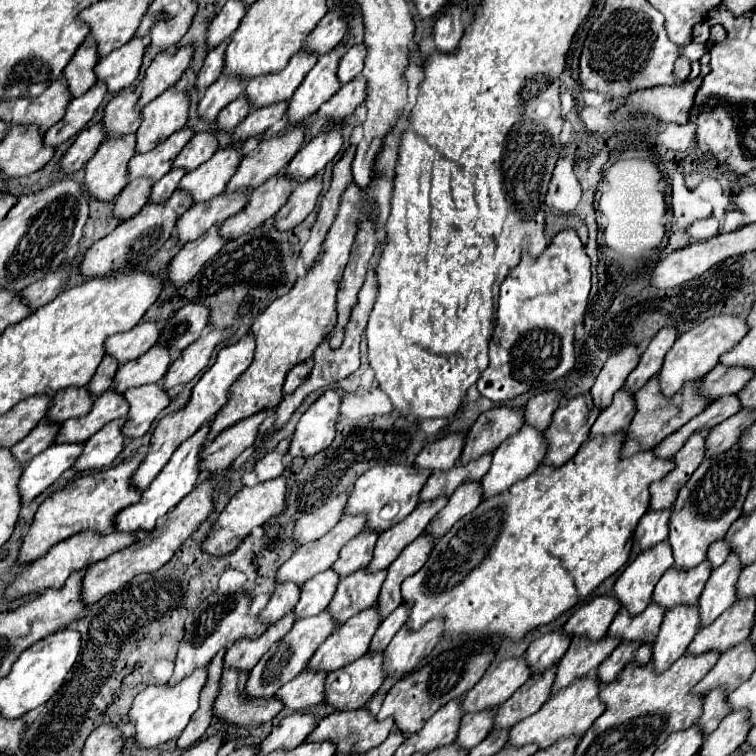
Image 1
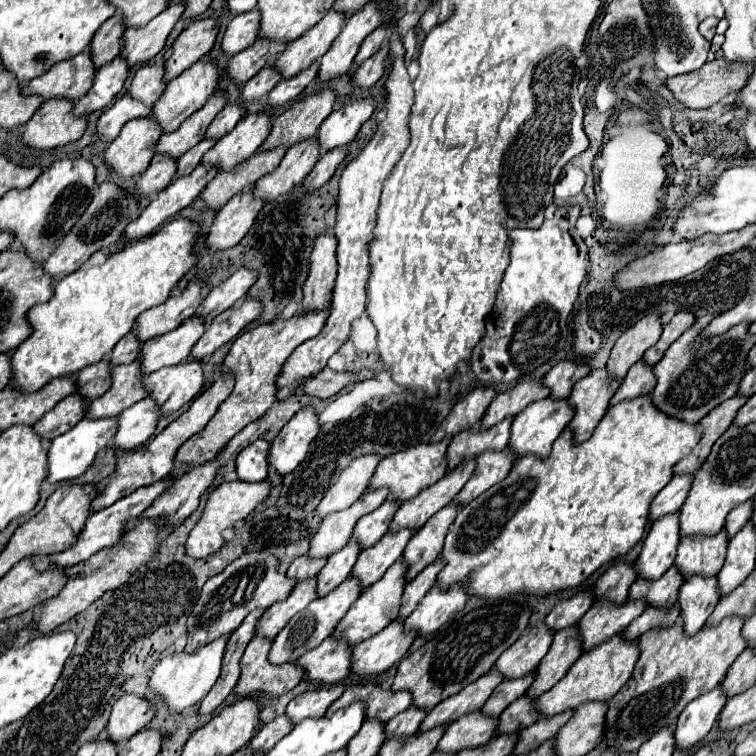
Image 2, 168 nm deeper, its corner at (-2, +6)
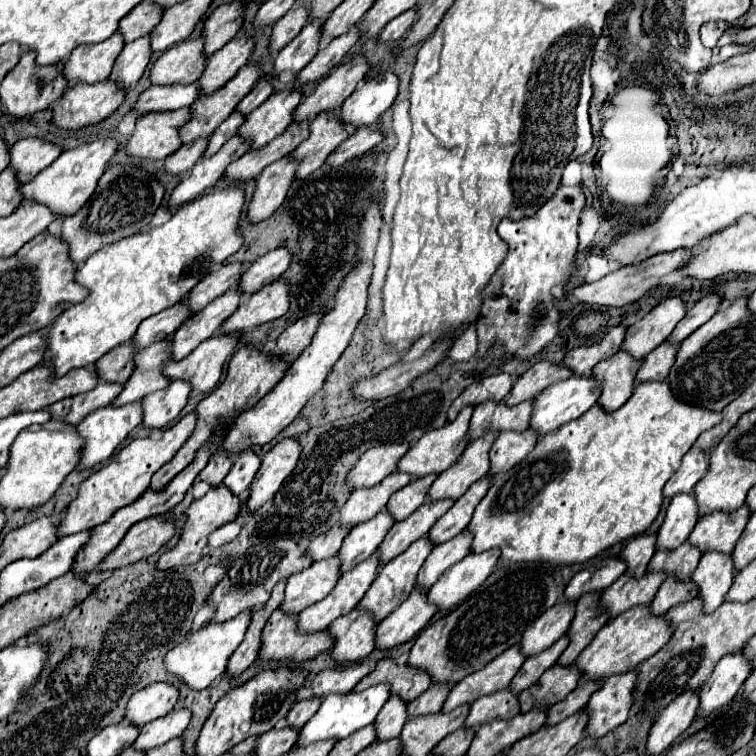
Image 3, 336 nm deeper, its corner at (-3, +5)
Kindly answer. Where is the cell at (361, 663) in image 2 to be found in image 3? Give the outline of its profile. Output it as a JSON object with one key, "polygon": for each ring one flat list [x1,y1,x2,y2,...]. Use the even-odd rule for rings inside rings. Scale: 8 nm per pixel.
{"polygon":[[414,588,410,598,406,598,392,614,388,614,388,618,378,624,376,646,394,648,402,642,408,642,430,622,434,614,436,608,428,602,426,594,420,594,420,590]]}

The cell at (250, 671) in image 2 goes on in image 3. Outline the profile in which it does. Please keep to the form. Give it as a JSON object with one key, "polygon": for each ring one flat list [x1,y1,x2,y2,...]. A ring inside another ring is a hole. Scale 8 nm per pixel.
{"polygon":[[278,608,270,616,262,632,260,658,274,662,302,662,316,658,328,648,332,648,332,638,328,638,328,630,302,634,298,632,296,616,290,616,282,608]]}

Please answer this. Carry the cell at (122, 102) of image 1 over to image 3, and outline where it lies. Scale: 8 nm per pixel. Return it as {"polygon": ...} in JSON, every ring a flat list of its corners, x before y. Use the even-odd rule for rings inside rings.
{"polygon":[[190,38,184,40,170,50,166,50,152,66,150,80,152,84,190,84,200,78,204,66,208,64,208,56,204,54,204,40]]}

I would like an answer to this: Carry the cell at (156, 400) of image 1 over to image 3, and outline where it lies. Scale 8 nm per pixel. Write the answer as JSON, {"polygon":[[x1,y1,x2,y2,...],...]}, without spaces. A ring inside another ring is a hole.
{"polygon":[[218,332,204,340,188,358,176,362,170,360,164,366,164,374,170,380,188,380,194,390,212,392,220,380,222,366,234,348,242,340,242,332]]}

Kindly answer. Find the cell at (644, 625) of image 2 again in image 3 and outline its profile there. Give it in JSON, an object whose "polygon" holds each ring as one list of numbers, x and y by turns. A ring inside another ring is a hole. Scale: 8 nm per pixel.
{"polygon":[[666,578,652,600,652,612,654,614,666,614,672,606,680,602,688,602,696,596,696,586,692,586,692,580,688,582,676,582,676,578]]}

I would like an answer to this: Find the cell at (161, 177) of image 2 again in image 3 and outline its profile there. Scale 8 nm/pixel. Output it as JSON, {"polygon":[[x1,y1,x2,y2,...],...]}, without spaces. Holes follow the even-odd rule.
{"polygon":[[198,138,188,144,182,144,180,150,176,150,172,156,166,158,164,168,170,174,184,174,188,172,204,154,204,146,208,146,208,138]]}

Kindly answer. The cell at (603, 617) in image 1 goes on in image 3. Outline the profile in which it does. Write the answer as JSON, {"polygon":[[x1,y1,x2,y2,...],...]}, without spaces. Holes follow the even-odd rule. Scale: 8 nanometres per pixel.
{"polygon":[[640,534,626,544,622,558,628,564,628,570,634,576,640,576,646,572,648,562,654,556,654,550,656,550,656,534]]}

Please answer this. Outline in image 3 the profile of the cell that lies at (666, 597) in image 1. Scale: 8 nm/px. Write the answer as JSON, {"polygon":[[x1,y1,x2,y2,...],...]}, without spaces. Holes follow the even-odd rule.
{"polygon":[[742,504,738,510,732,510,732,512,716,510,714,514,706,514,698,520,688,542,698,546,704,552,710,552,710,550,732,552,748,518,750,518,748,504]]}

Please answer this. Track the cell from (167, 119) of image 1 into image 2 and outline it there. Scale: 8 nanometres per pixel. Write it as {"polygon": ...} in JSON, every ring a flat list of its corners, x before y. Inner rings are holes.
{"polygon":[[197,61,193,67,189,67,183,75,175,77,173,81,167,83,163,95,159,97,159,101,155,101,153,105,153,111,151,111,151,119,155,119,159,123,159,127,163,129,163,133,169,133,169,131,175,131,183,119,187,119,191,113,199,111,205,101,209,99,209,95,213,93,215,85,217,85,217,67,209,61]]}

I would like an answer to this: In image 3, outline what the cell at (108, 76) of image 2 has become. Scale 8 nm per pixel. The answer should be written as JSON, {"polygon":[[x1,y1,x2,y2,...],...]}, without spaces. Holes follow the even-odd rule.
{"polygon":[[142,36,138,40,126,44,112,68,110,78,116,80,118,84,122,82,124,88,130,88,132,84,136,84,142,78,146,66,150,64,150,56,152,56,152,48,150,48,148,36]]}

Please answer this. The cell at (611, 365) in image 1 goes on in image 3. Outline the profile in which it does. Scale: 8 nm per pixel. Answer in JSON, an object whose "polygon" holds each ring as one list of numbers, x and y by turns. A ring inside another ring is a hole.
{"polygon":[[680,298,662,300,642,320,638,320,628,328,622,348,630,352,634,358,648,356,672,334,672,330,684,316,686,316,686,304]]}

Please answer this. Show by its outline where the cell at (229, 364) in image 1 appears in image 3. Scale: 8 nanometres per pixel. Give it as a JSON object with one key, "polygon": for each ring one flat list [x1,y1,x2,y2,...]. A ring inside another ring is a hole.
{"polygon":[[188,414,184,416,178,424,174,424,172,428,164,430,160,436,156,438,136,438,132,440,126,448,122,448,108,464,104,464,100,470,96,470,94,474,90,474,78,488,78,496,68,504,64,516,58,522,58,530,56,536,68,536,68,534,78,534,84,530,90,530,98,524,108,522,108,518,112,518,112,514,128,504,132,504,140,494,144,494,144,490,148,490,150,486,150,478,152,474,162,468,176,452,178,448,188,440,188,436,192,434,196,426,196,414]]}

